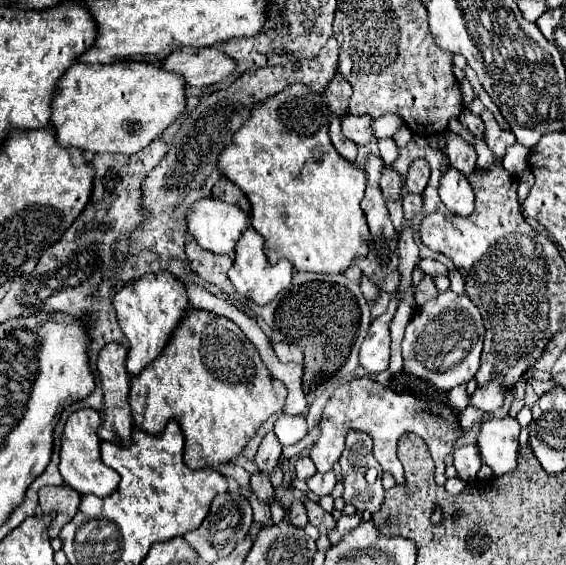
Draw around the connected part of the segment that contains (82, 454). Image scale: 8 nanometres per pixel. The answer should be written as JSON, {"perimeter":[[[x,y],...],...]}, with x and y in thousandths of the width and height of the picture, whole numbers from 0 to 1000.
{"perimeter":[[[147,722],[147,726],[129,729],[115,750],[115,765],[111,765],[111,779],[108,779],[104,835],[115,850],[115,857],[125,860],[129,867],[136,867],[143,878],[150,878],[150,874],[193,878],[210,860],[210,839],[178,818],[178,804],[175,804],[178,779],[171,772],[175,754],[178,754],[178,736],[164,722]]]}

